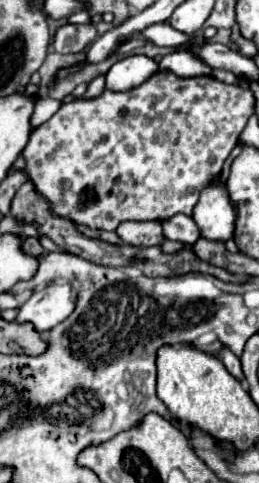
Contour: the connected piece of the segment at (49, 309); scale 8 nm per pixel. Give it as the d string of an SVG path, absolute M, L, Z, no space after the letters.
M50 283L20 307L16 323L34 323L36 331L50 331L76 309L76 297L70 283Z

